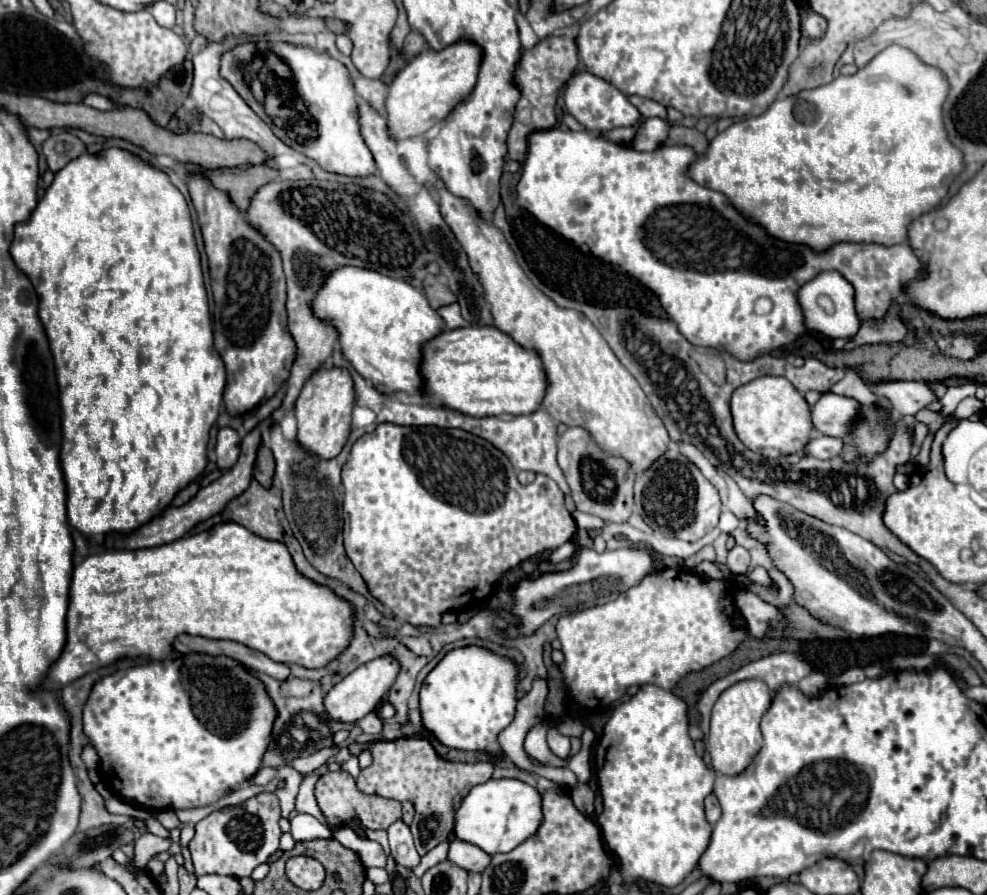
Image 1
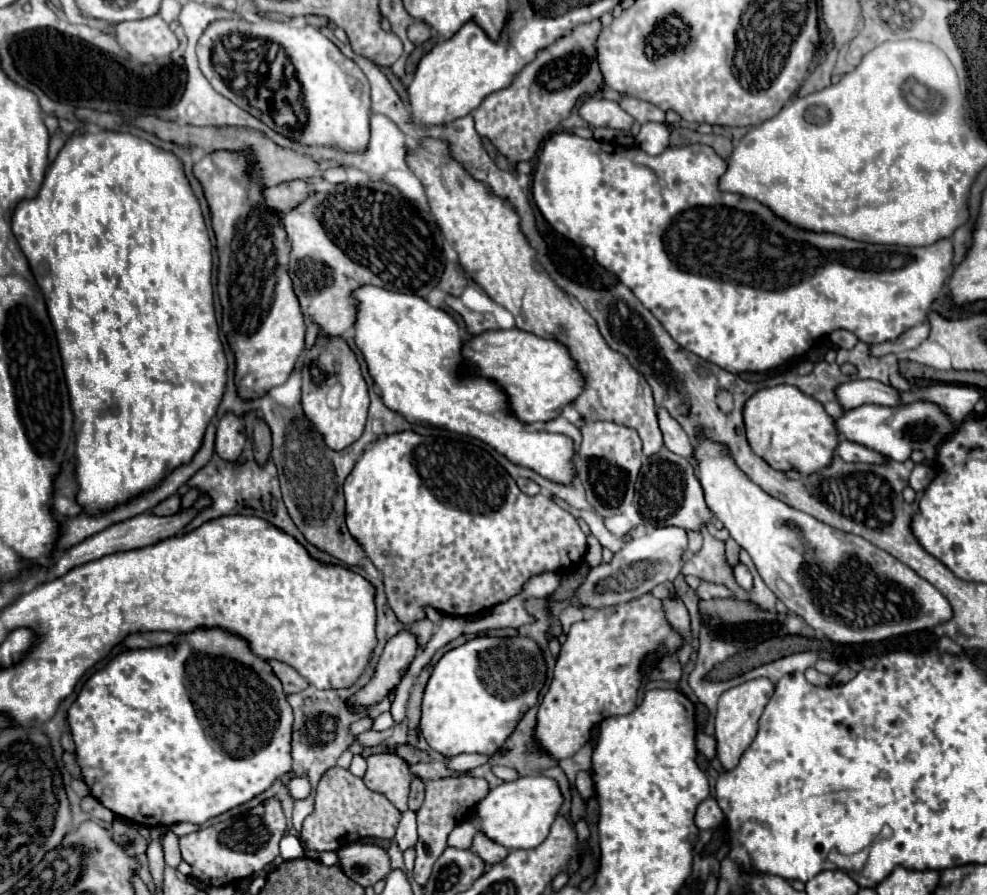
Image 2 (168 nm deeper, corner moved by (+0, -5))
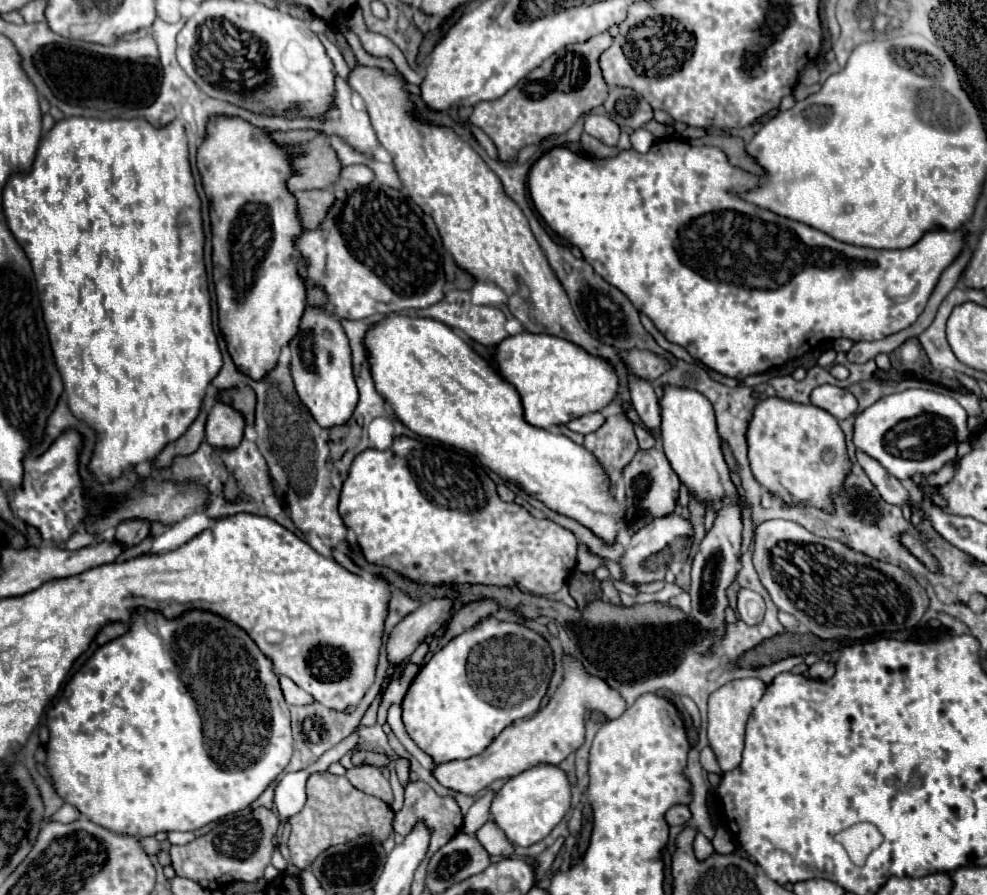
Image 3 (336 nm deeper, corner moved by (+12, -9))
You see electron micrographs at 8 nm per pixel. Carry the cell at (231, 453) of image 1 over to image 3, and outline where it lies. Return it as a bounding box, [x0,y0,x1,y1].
[205,402,245,448]

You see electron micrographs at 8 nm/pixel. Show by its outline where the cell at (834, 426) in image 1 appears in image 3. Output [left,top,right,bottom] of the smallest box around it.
[853,390,969,480]

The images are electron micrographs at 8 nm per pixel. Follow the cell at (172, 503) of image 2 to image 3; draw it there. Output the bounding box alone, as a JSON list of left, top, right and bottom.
[117,520,151,548]

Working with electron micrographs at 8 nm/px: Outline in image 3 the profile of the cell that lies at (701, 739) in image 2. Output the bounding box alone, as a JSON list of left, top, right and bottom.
[699,746,721,774]

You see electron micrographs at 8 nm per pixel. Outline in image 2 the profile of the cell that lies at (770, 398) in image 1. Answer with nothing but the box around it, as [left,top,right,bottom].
[743,384,839,476]

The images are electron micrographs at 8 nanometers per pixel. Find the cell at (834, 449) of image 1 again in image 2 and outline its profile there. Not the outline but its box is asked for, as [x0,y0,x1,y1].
[837,440,887,464]

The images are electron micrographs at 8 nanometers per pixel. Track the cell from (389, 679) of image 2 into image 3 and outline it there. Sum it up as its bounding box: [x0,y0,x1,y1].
[387,600,453,666]

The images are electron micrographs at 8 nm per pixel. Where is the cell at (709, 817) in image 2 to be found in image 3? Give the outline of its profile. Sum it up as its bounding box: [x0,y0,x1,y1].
[665,804,691,826]

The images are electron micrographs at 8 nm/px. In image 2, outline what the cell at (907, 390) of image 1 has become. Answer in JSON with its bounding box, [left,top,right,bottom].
[835,380,897,410]

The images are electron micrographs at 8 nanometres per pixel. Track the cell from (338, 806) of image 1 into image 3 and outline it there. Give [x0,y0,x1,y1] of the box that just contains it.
[289,772,393,870]

